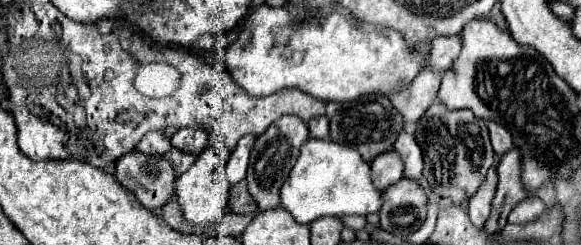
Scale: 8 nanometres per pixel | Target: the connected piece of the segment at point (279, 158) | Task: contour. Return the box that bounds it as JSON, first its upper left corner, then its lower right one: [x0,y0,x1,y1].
[246,115,308,211]

